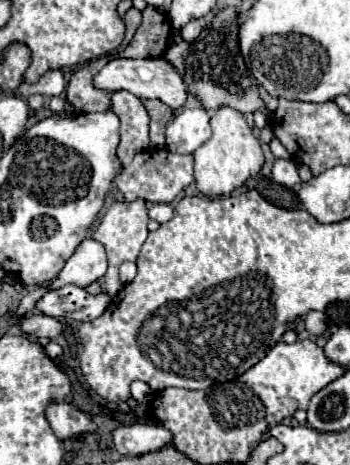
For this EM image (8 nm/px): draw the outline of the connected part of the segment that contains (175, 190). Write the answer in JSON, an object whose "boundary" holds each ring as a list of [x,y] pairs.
{"boundary":[[[150,148],[134,156],[134,160],[122,168],[120,176],[116,176],[116,186],[122,192],[126,202],[132,202],[136,198],[142,198],[146,202],[172,202],[188,184],[194,182],[194,158],[192,156],[182,156],[182,154],[172,154],[166,148]]]}

